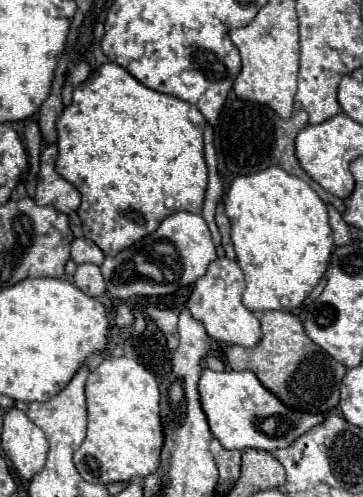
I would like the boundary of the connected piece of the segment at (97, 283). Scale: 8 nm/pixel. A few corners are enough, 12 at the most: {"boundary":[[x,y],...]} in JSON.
{"boundary":[[78,265],[74,283],[92,297],[106,291],[100,267]]}

